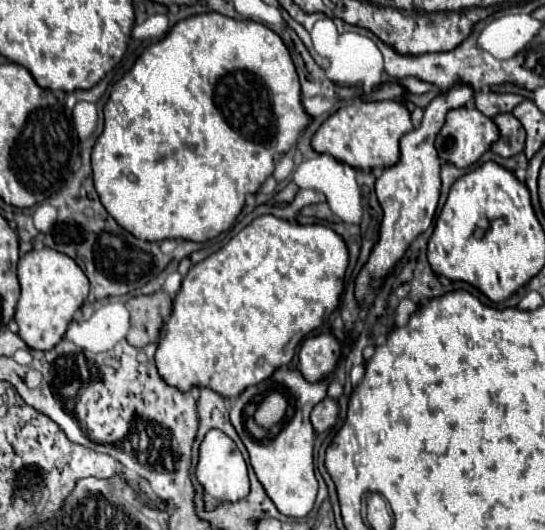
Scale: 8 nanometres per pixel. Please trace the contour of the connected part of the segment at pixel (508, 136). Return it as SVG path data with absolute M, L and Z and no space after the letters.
M505 113L505 115L495 115L493 121L499 127L501 137L491 149L495 153L499 153L501 157L513 157L513 155L521 153L525 147L525 131L523 131L523 125L519 123L519 119L515 119L515 115Z

